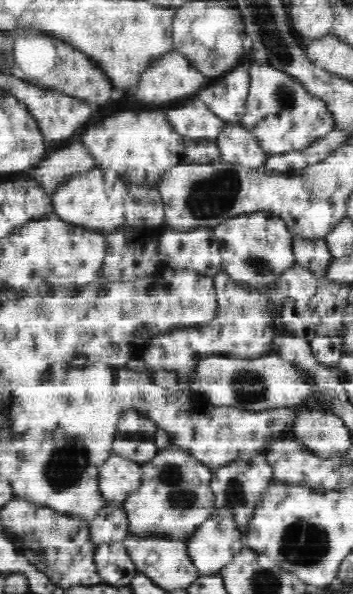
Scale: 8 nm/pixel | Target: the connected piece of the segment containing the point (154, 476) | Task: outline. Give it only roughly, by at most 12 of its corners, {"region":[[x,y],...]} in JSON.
{"region":[[182,447],[141,464],[128,531],[187,544],[216,509]]}

